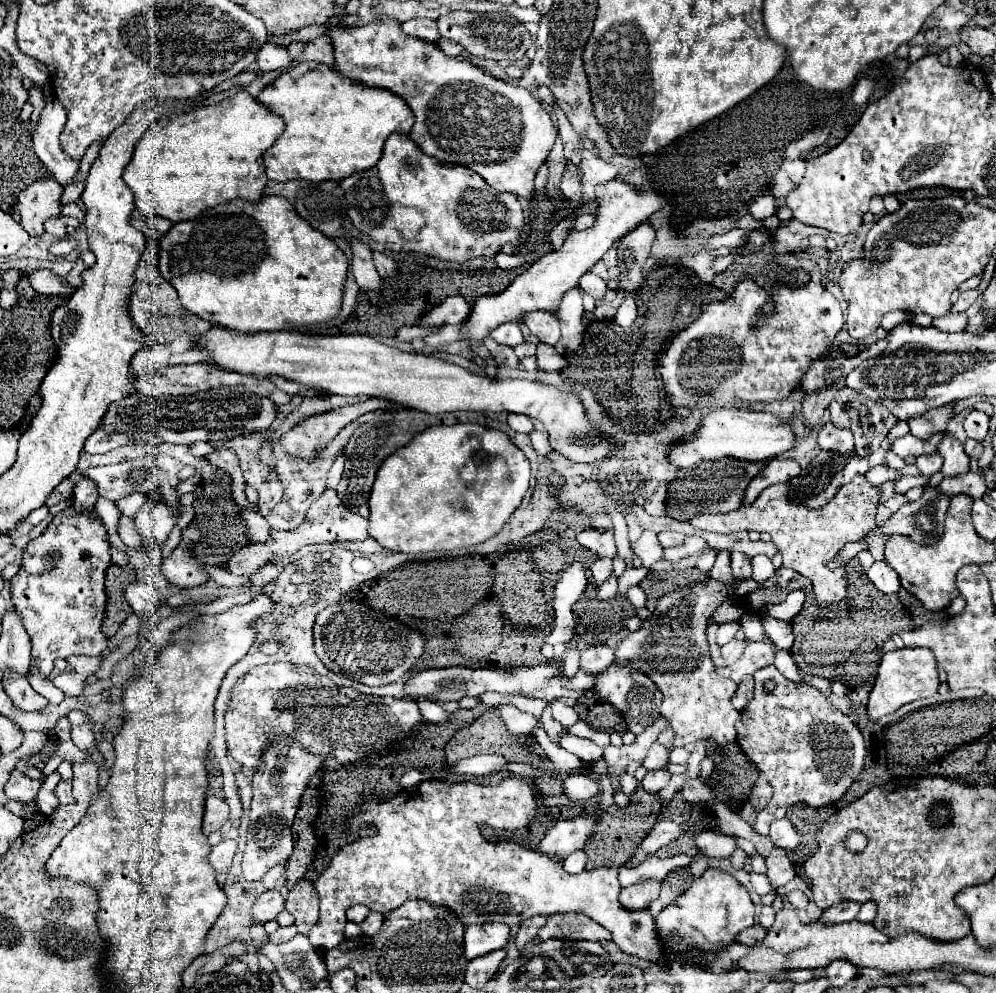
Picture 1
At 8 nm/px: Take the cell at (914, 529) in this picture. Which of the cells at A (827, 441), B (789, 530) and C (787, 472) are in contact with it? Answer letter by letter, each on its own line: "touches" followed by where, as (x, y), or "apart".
A: apart
B: touches (868, 531)
C: apart

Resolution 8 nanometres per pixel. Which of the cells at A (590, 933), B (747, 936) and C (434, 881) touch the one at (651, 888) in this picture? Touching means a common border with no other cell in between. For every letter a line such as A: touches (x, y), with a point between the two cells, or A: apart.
A: apart
B: apart
C: touches (624, 907)

